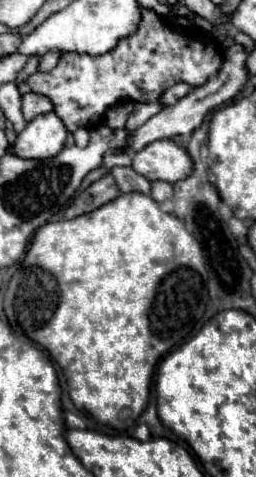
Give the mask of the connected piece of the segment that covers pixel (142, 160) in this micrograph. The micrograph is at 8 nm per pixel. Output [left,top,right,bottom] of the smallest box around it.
[132,139,192,183]

